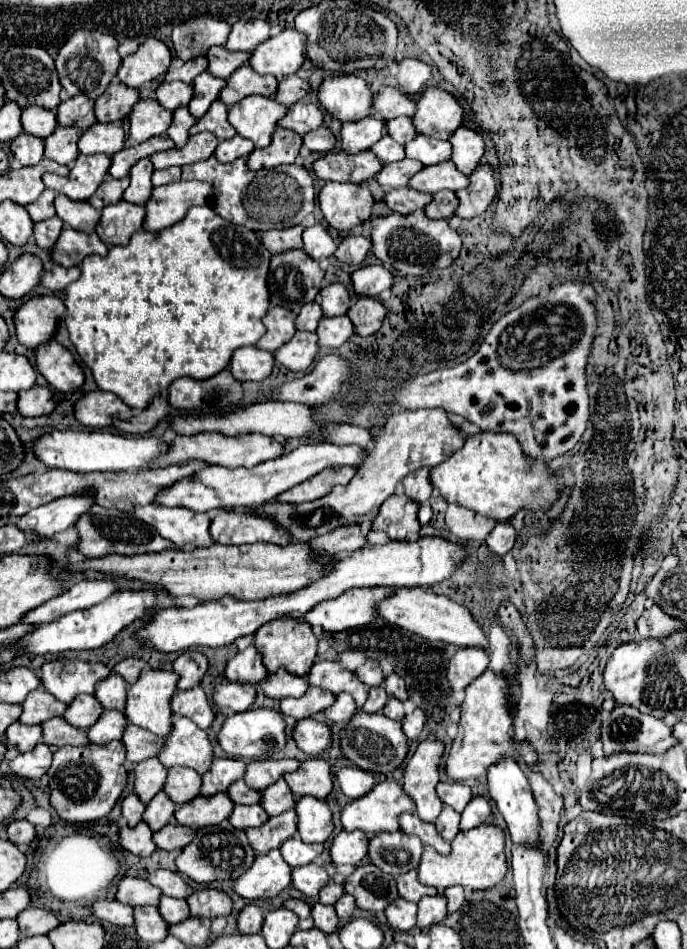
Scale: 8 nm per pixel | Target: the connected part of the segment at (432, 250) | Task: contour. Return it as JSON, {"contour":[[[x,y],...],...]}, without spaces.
{"contour":[[[418,209],[410,215],[390,213],[386,217],[370,219],[374,225],[372,231],[372,243],[374,243],[374,255],[382,261],[384,267],[390,271],[400,271],[404,275],[426,275],[434,269],[450,267],[452,261],[460,255],[460,235],[448,225],[446,219],[434,221],[428,219],[424,209]]]}

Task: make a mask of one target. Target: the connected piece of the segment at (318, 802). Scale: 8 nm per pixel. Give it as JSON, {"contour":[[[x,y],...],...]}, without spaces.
{"contour":[[[302,797],[296,803],[298,813],[298,835],[304,843],[324,843],[332,831],[332,811],[322,799]]]}

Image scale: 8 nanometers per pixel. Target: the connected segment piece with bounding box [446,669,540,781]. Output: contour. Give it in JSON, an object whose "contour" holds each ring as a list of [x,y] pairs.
{"contour":[[[486,671],[476,681],[472,681],[466,689],[466,699],[462,703],[462,719],[460,719],[460,731],[458,737],[452,743],[448,761],[446,761],[446,773],[454,781],[466,781],[486,775],[486,771],[500,763],[506,757],[512,757],[520,765],[534,767],[540,763],[536,749],[530,745],[530,741],[518,741],[514,739],[512,731],[512,687],[514,681],[508,679],[502,673]]]}

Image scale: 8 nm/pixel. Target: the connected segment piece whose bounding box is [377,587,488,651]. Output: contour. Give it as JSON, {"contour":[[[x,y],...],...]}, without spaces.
{"contour":[[[400,587],[377,605],[377,618],[408,629],[430,641],[444,641],[460,647],[482,647],[488,651],[488,641],[482,627],[472,619],[470,611],[444,595],[428,593],[424,587]]]}

